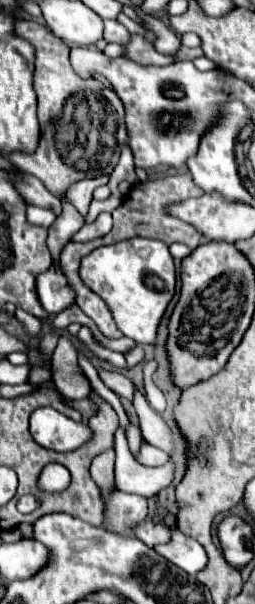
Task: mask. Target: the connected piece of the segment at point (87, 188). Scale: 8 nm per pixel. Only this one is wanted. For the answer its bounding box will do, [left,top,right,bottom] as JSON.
[64,175,108,217]

